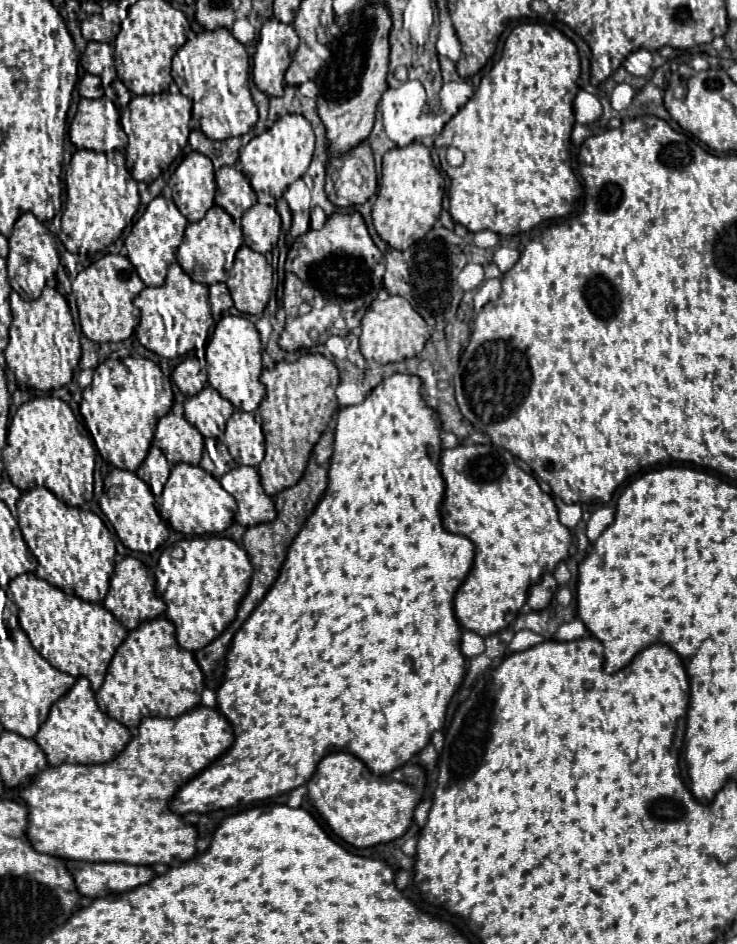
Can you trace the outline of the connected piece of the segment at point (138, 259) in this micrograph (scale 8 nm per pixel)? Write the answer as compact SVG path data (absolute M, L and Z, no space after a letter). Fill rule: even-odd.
M156 196L146 212L136 220L132 226L130 236L126 238L126 248L128 248L128 260L134 264L138 276L146 286L162 286L166 280L168 266L176 262L176 250L184 240L184 230L188 226L188 220L178 212L174 206L172 198Z

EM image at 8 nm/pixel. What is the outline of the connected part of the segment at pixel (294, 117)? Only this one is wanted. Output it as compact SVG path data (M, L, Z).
M288 114L282 116L278 122L274 122L274 126L268 128L264 134L252 138L246 146L242 146L238 160L254 192L266 192L272 198L280 198L290 184L294 184L298 178L304 176L304 172L310 166L312 152L314 152L314 132L310 128L310 122L300 114Z

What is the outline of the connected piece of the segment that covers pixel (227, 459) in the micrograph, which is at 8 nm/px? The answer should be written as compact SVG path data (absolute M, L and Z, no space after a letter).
M206 438L200 466L208 474L219 479L233 469L236 463L223 443L215 438Z

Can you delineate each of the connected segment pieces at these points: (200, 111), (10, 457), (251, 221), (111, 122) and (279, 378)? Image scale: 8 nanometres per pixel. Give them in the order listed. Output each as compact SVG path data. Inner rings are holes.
M230 30L200 32L172 58L172 78L186 98L192 98L192 116L210 140L246 134L258 122L258 110L248 86L248 54Z
M52 396L34 398L16 410L16 414L10 422L10 428L8 428L6 448L2 452L5 471L8 472L8 476L16 488L20 488L22 492L28 492L32 488L44 486L50 492L54 492L64 504L76 506L76 508L80 508L92 500L96 457L97 451L92 444L92 438L86 436L86 432L82 432L80 422L76 420L70 406L64 400L52 398Z
M254 204L242 216L244 244L254 252L270 252L280 236L280 214L270 204Z
M106 98L80 100L78 112L68 128L68 137L78 150L109 153L126 148L128 138L122 132L120 114L106 114L106 110ZM108 136L112 142L108 142Z
M304 354L296 362L276 362L274 368L262 372L260 382L266 386L266 398L260 404L266 456L258 474L264 492L274 498L302 478L314 446L330 428L334 410L340 408L336 398L340 378L336 366L322 354Z

